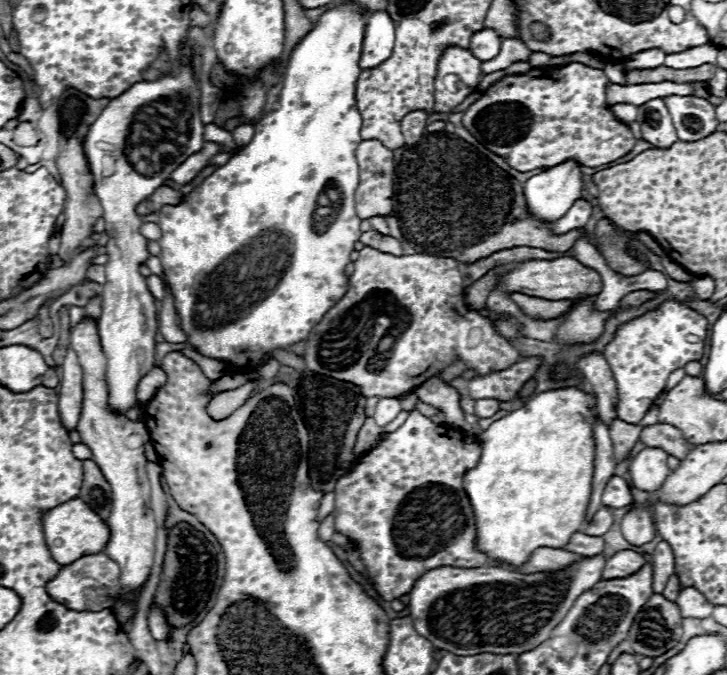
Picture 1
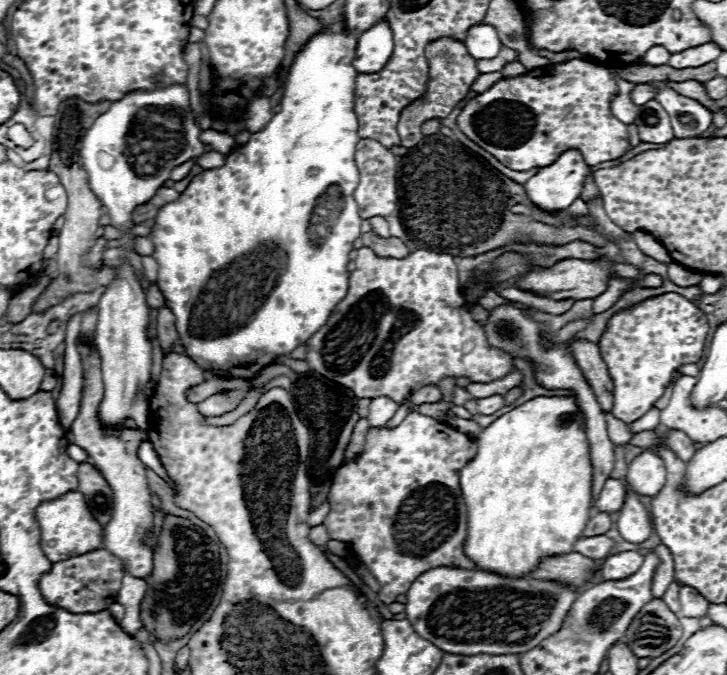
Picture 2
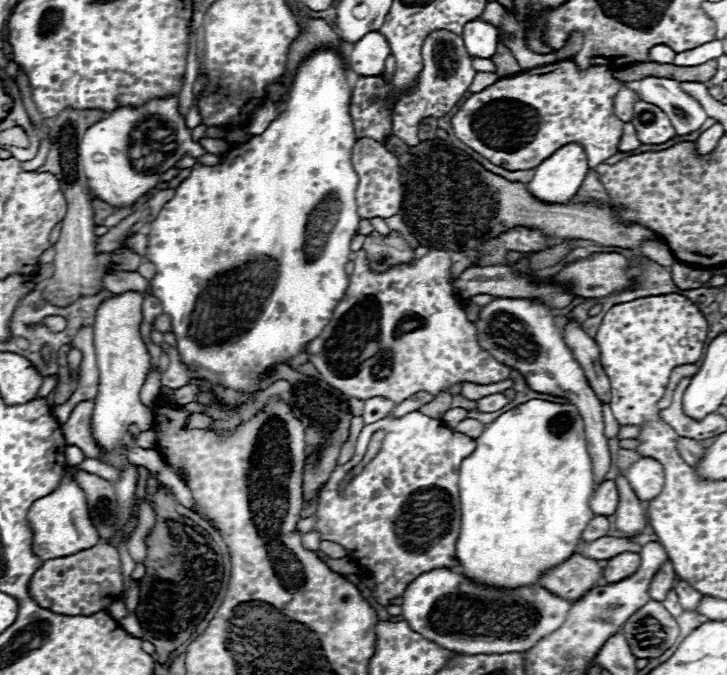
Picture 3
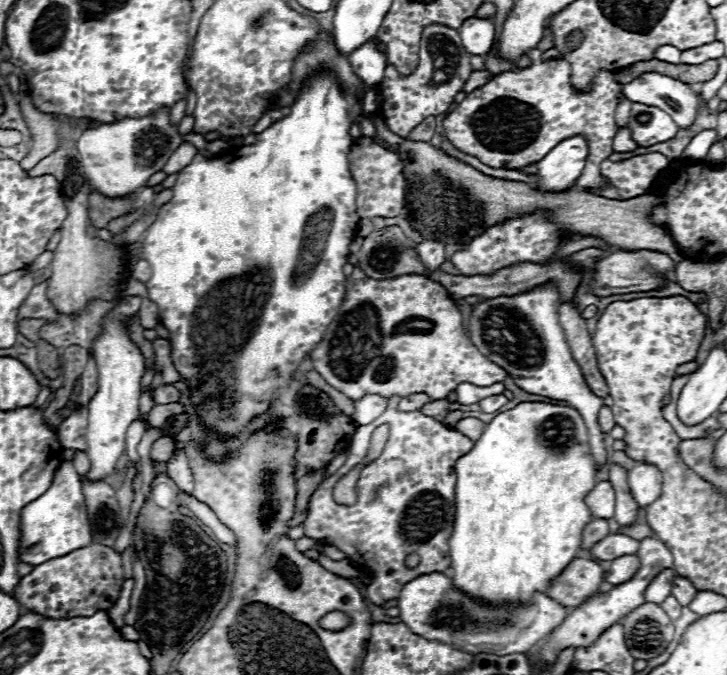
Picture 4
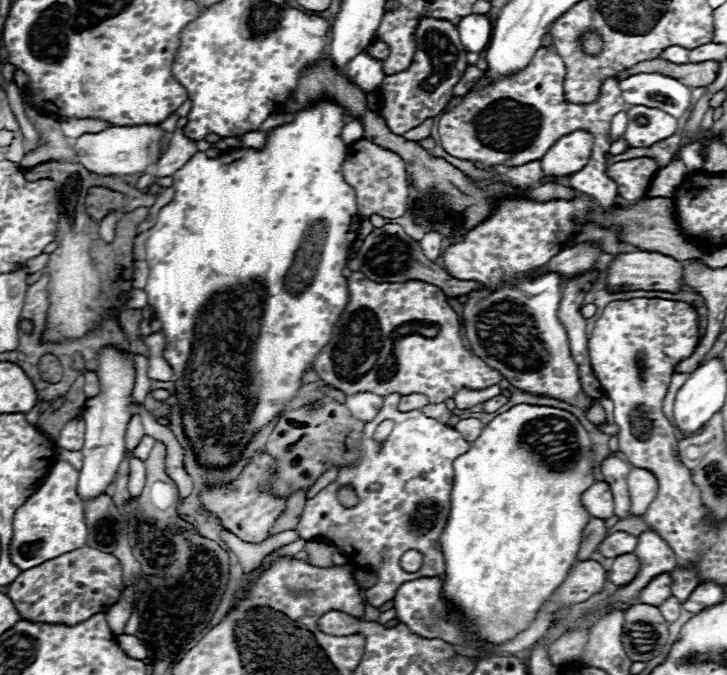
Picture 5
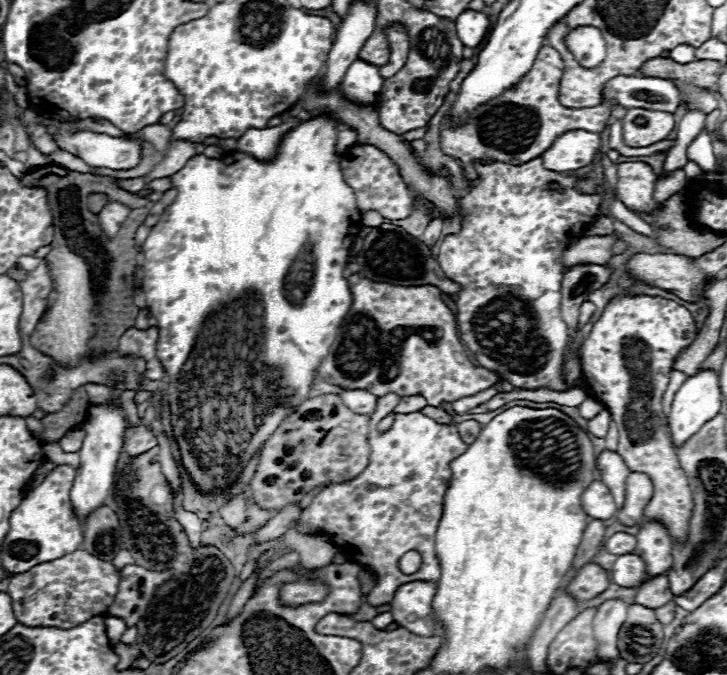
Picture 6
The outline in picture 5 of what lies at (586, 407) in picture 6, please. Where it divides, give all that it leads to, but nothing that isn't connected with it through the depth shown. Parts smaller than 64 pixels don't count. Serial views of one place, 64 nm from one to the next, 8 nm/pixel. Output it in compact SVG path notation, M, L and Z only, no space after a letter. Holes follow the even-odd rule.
M594 400L594 404L592 404L590 412L586 414L586 418L588 418L592 424L602 424L602 422L606 422L606 412L604 412L604 408L600 406L598 400Z

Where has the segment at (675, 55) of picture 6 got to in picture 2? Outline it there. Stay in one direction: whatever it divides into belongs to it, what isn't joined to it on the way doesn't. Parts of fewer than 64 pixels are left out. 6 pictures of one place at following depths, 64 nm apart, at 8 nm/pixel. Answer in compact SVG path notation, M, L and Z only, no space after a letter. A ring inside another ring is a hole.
M652 46L652 50L648 50L640 58L640 62L648 64L648 66L662 66L668 62L668 58L670 58L670 54L668 54L668 50L664 50L664 46Z

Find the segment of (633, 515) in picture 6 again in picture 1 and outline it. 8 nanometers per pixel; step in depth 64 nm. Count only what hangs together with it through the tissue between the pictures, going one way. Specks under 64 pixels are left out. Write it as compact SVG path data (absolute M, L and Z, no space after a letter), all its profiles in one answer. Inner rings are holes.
M646 446L644 450L640 450L630 460L632 486L646 492L654 492L656 486L660 486L670 472L666 460L668 460L668 452L664 452L662 448Z

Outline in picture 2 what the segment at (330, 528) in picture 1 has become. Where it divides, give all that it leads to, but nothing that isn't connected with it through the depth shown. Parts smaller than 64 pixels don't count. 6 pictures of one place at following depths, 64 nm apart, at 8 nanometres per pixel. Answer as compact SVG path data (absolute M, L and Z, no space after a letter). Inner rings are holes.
M324 524L314 526L314 528L312 528L312 532L310 532L310 538L312 538L312 542L314 542L316 546L324 546L324 544L330 540L328 530L326 530L326 526L324 526Z

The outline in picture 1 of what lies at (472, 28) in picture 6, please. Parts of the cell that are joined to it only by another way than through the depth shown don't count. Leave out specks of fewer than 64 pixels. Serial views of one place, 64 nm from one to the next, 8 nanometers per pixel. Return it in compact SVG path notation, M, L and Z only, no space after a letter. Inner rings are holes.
M480 30L470 40L470 52L472 56L480 58L480 62L488 62L498 56L500 52L500 36L494 30Z

